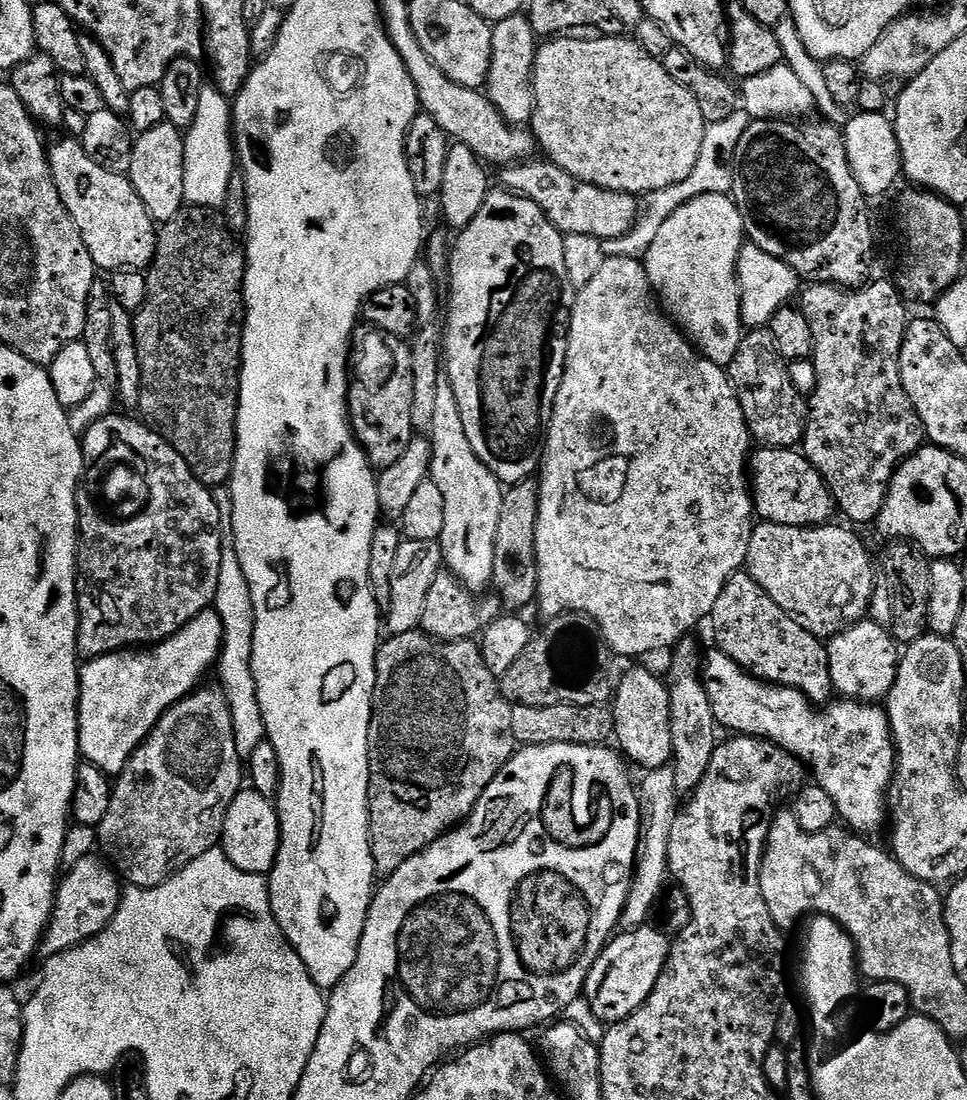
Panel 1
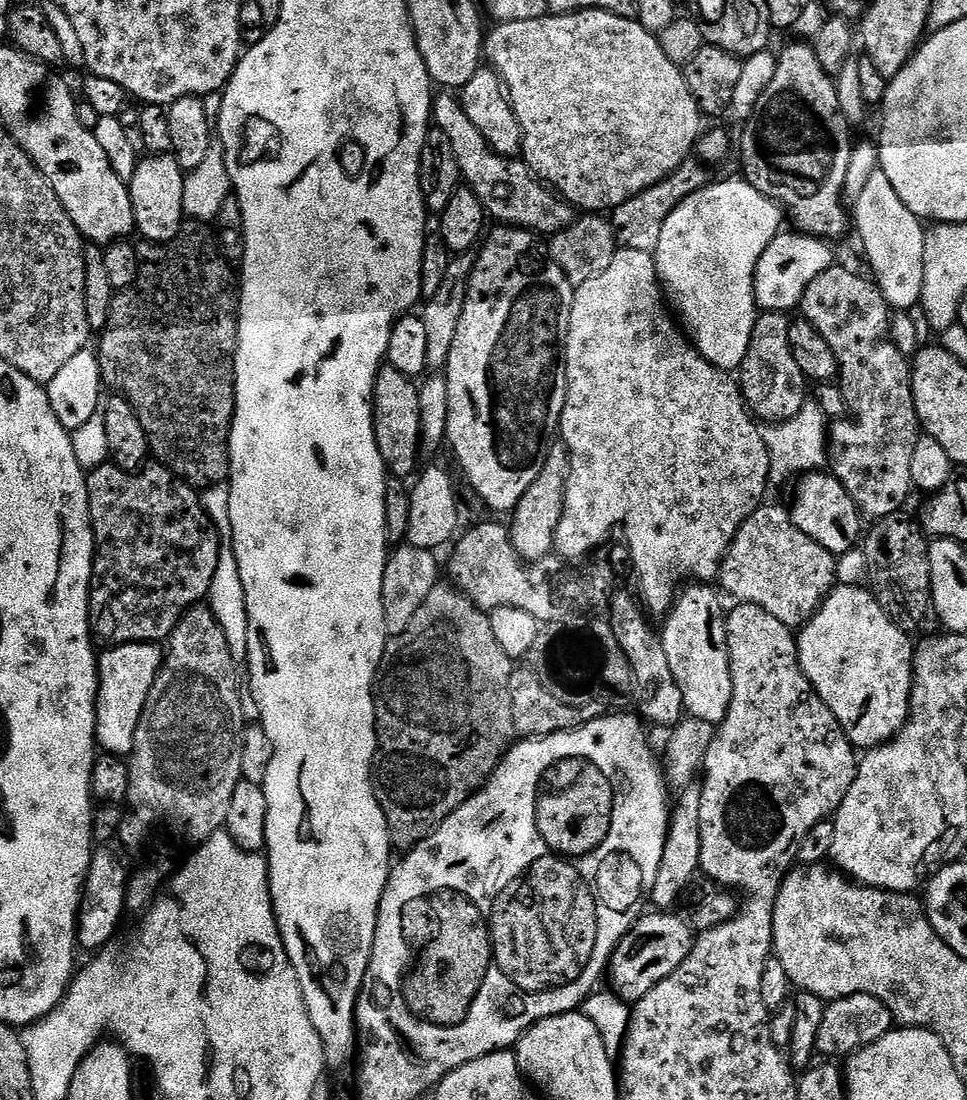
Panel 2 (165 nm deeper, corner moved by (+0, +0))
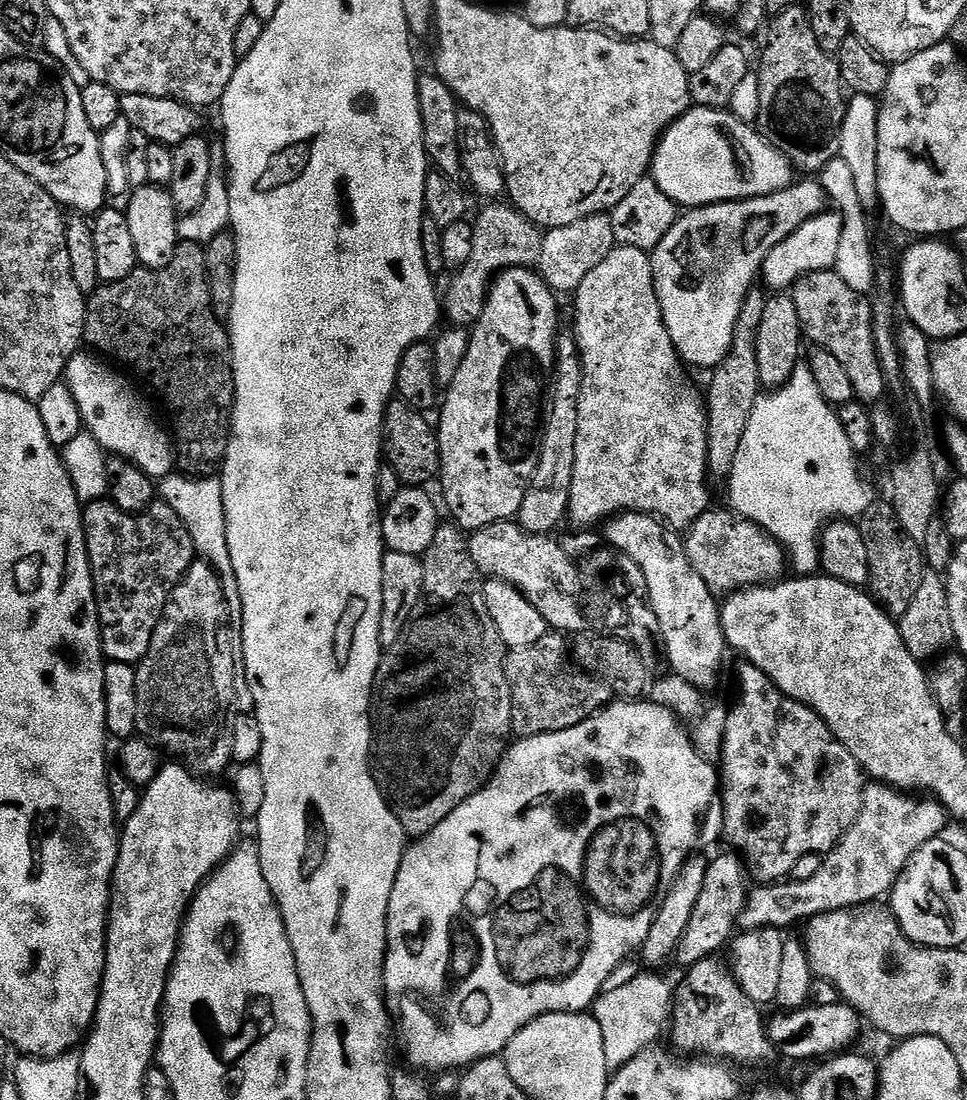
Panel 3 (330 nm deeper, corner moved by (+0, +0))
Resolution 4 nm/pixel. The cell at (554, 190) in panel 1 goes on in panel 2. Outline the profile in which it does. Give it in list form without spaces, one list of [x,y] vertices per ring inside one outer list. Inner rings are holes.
[[[440,94],[432,102],[432,118],[435,127],[446,136],[446,142],[450,142],[450,150],[454,152],[454,158],[460,167],[460,175],[467,188],[476,195],[478,202],[482,202],[485,213],[496,219],[495,223],[500,226],[513,228],[527,228],[529,232],[537,234],[555,234],[568,228],[578,218],[577,209],[573,208],[566,200],[560,199],[547,183],[541,182],[535,172],[528,169],[523,159],[511,156],[500,156],[488,147],[488,143],[482,134],[474,127],[474,122],[466,118],[466,110],[462,110],[459,99],[452,94]]]

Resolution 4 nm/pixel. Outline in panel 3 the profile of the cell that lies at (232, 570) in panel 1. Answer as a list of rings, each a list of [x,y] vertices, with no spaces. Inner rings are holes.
[[[169,474],[159,481],[158,496],[163,503],[170,506],[170,510],[174,510],[174,514],[184,519],[184,525],[188,527],[188,533],[197,553],[211,564],[222,578],[222,590],[226,594],[226,606],[230,610],[230,618],[233,622],[243,620],[238,582],[234,574],[234,566],[230,562],[230,550],[226,538],[226,510],[219,479],[215,475],[195,477]]]

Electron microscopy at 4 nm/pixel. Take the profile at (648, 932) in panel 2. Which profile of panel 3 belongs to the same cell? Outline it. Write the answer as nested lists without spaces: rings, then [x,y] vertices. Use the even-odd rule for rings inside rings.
[[[727,855],[720,856],[717,860],[713,859],[708,865],[706,882],[702,882],[702,898],[698,898],[698,902],[694,905],[694,914],[690,914],[690,923],[686,926],[686,934],[682,934],[682,942],[678,942],[678,946],[676,947],[674,960],[675,963],[681,964],[681,969],[690,969],[698,962],[715,957],[719,953],[716,951],[724,943],[725,947],[733,939],[734,933],[737,931],[744,899],[747,898],[750,888],[749,885],[744,885],[744,880],[746,881],[744,861],[740,859],[739,855]]]

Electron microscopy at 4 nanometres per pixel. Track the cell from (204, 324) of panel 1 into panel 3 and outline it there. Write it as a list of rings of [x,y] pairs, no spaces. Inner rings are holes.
[[[187,242],[177,243],[174,250],[174,258],[170,258],[170,266],[161,268],[145,268],[137,266],[136,269],[126,278],[122,278],[113,284],[101,283],[96,291],[87,297],[88,313],[84,323],[83,343],[88,344],[101,357],[123,366],[125,369],[133,368],[150,387],[156,391],[156,396],[168,407],[168,416],[172,419],[170,424],[170,435],[174,441],[174,464],[185,476],[211,476],[223,465],[224,455],[228,452],[228,443],[232,437],[232,407],[236,404],[236,383],[232,373],[232,337],[225,321],[217,316],[212,309],[212,299],[210,298],[210,286],[208,285],[208,275],[206,274],[206,254],[205,245],[190,244]]]

